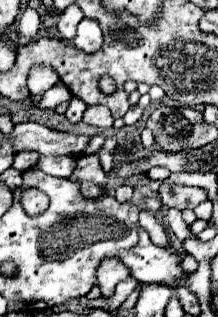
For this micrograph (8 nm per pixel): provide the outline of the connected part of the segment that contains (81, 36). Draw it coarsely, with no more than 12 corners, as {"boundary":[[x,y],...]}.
{"boundary":[[96,20],[78,24],[74,46],[92,54],[102,46]]}

